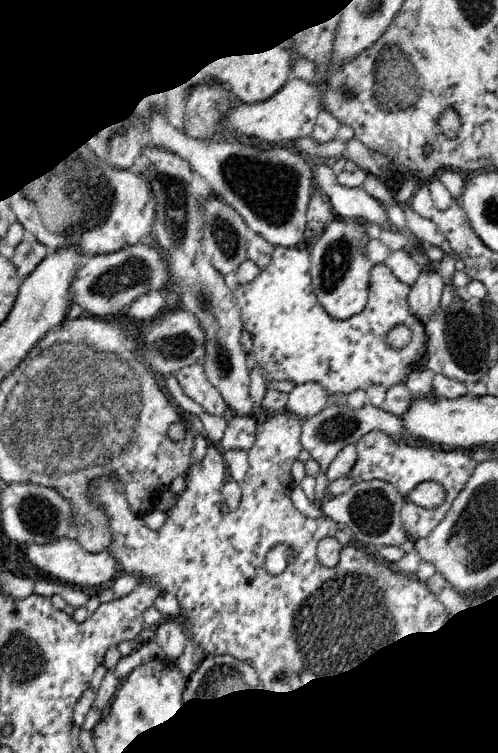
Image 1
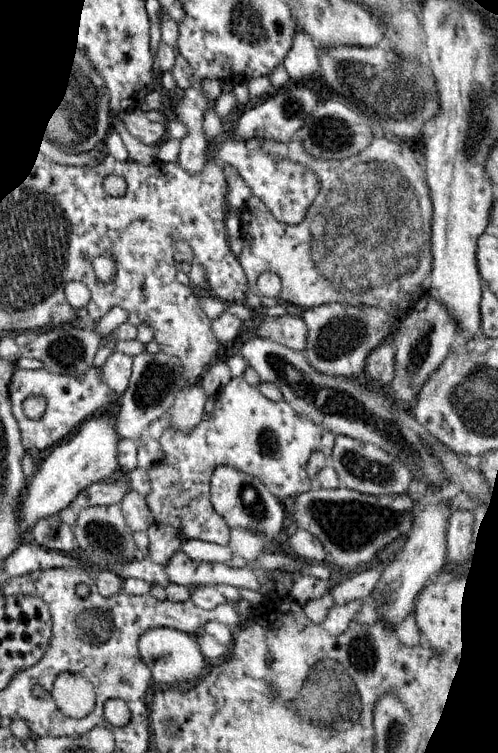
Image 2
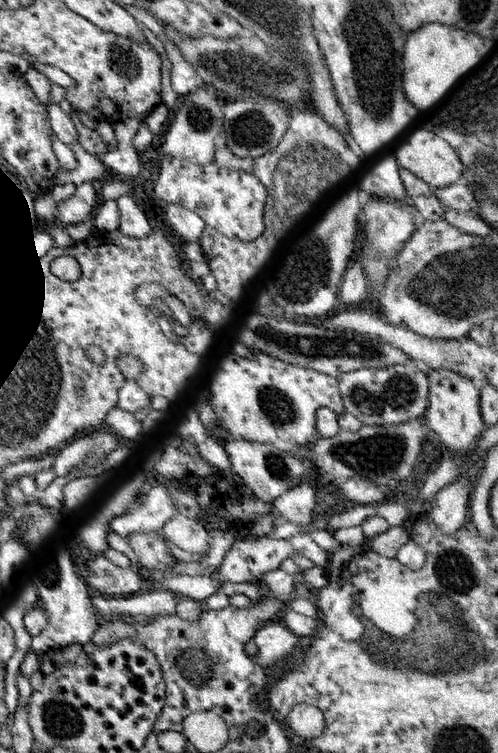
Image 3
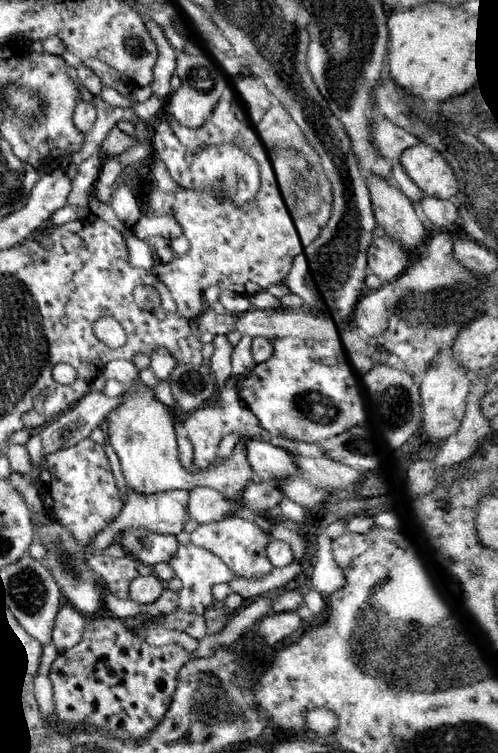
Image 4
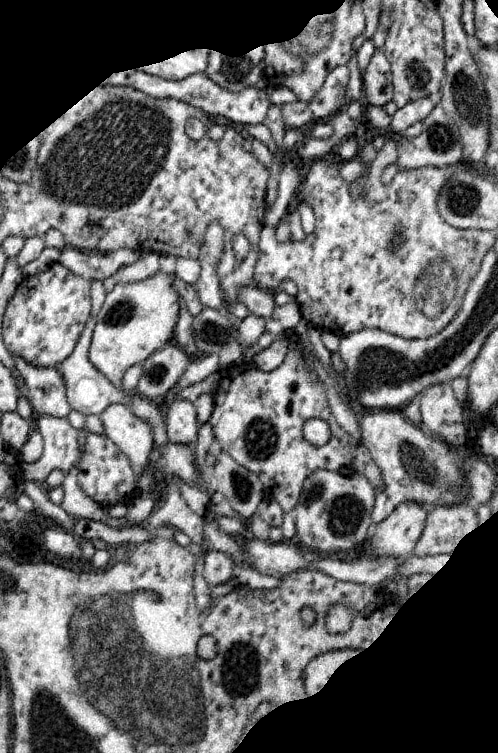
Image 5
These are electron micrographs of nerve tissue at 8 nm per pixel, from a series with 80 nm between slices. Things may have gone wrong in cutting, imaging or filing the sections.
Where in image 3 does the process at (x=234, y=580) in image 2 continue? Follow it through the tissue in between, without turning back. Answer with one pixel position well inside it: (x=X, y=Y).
(x=248, y=559)

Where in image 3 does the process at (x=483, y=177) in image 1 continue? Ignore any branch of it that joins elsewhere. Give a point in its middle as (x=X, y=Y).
(x=275, y=642)

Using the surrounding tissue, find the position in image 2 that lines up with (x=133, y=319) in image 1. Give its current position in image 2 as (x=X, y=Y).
(x=375, y=345)

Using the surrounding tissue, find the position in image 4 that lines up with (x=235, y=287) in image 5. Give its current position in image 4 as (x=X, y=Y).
(x=177, y=328)

